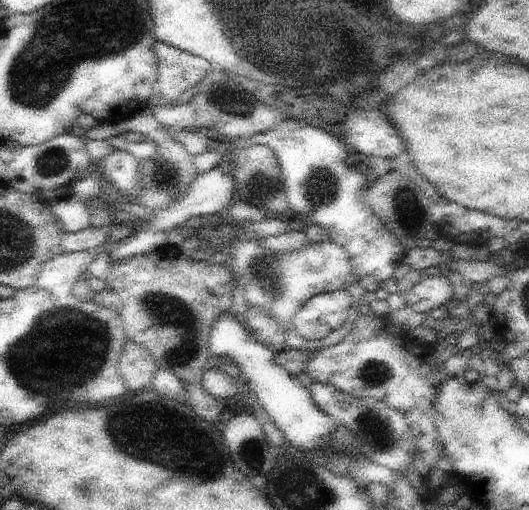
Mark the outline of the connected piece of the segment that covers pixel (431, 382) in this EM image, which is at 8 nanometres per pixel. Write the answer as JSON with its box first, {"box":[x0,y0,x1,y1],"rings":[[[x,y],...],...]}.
{"box":[306,311,448,469],"rings":[[[370,311],[367,315],[360,314],[355,320],[352,330],[341,343],[330,345],[328,348],[310,354],[306,372],[313,383],[334,385],[338,390],[356,398],[374,397],[390,408],[401,412],[416,441],[418,452],[423,456],[426,466],[431,469],[437,466],[440,457],[445,454],[440,435],[436,430],[437,410],[434,404],[437,392],[440,390],[440,383],[448,376],[440,345],[441,343],[422,343],[406,326],[393,324],[390,316],[378,316],[375,312]]]}

